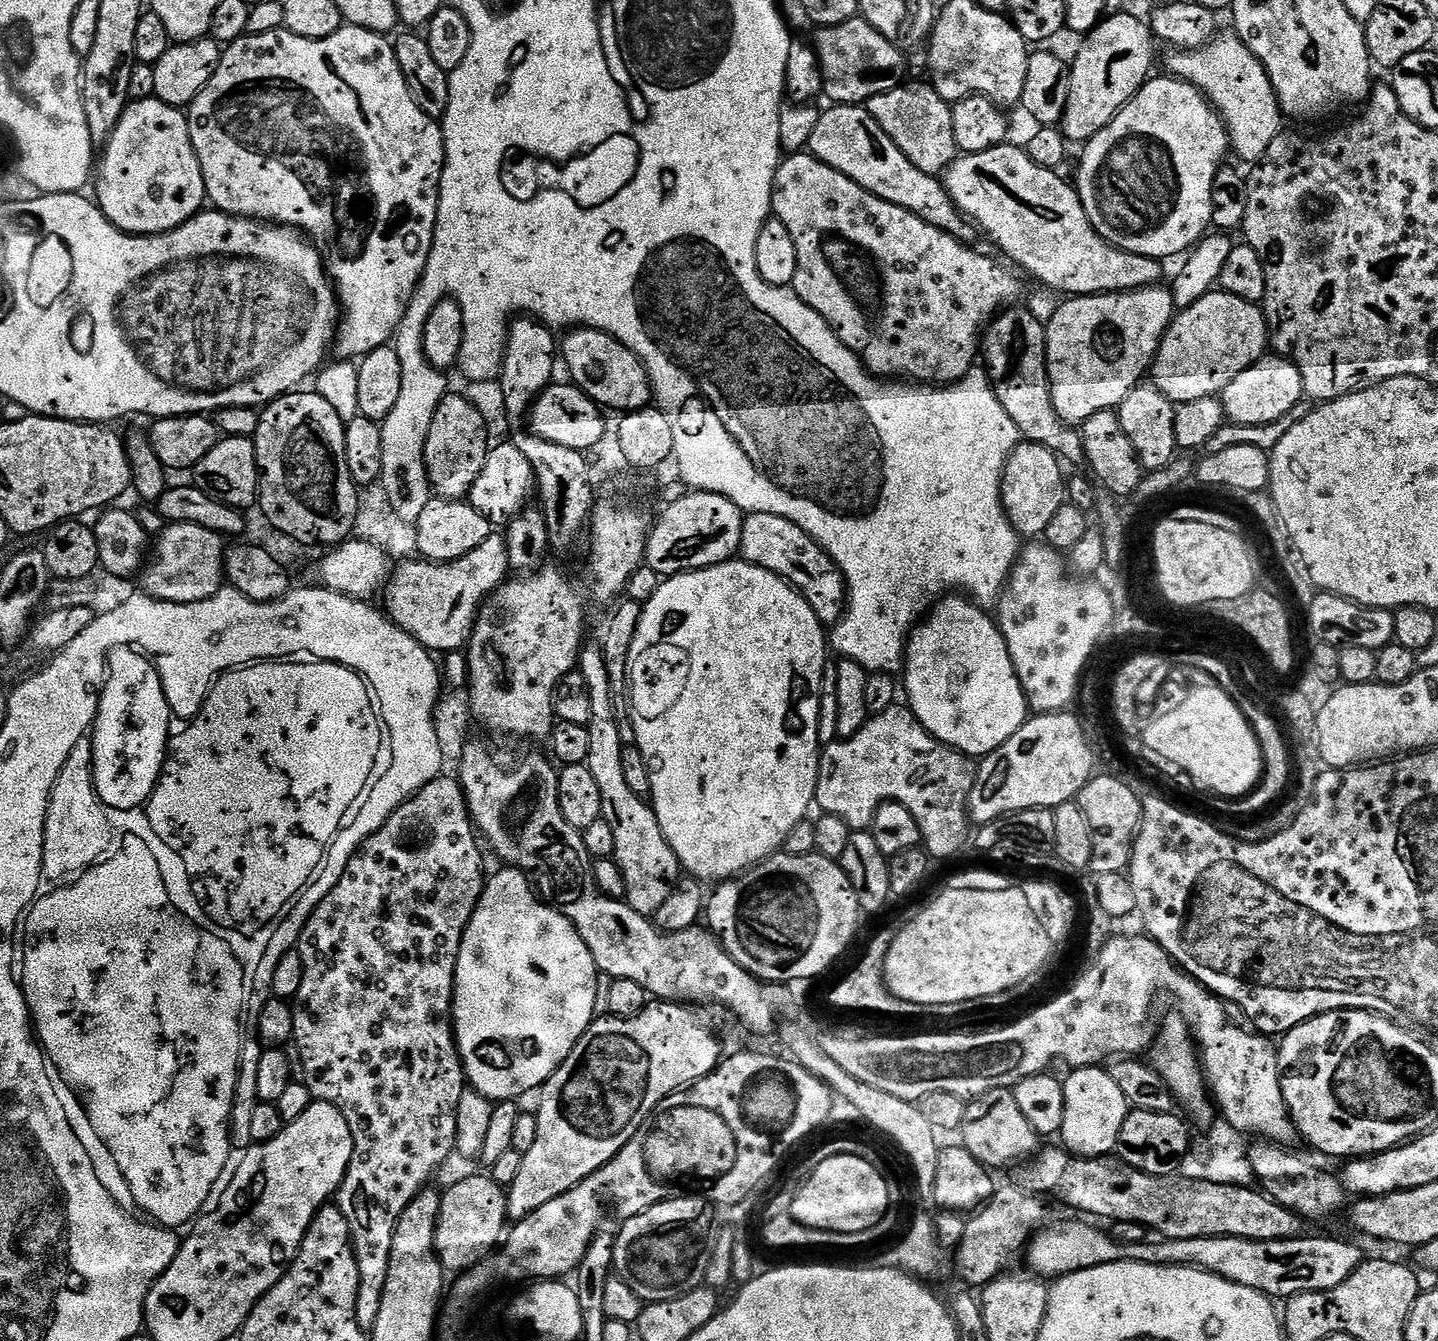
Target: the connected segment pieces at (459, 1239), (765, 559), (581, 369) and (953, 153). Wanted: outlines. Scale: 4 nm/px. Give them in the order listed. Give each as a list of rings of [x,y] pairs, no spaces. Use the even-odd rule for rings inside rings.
[[[491,1175],[468,1176],[465,1180],[450,1185],[448,1193],[445,1191],[440,1197],[440,1213],[436,1223],[436,1257],[439,1258],[440,1265],[452,1274],[467,1272],[501,1243],[508,1223],[508,1193],[498,1182],[492,1180]]]
[[[761,512],[747,513],[742,526],[739,555],[746,563],[762,566],[778,574],[787,584],[799,590],[806,602],[810,602],[810,610],[818,614],[821,624],[834,626],[842,619],[848,599],[844,575],[830,554],[826,554],[826,550],[822,550],[822,546],[818,546],[818,542],[814,542],[806,530],[786,517]]]
[[[576,326],[565,336],[568,337],[562,340],[562,364],[572,375],[571,383],[595,400],[601,409],[613,408],[617,414],[625,414],[653,403],[652,383],[644,363],[609,332]]]
[[[905,82],[900,87],[890,90],[886,94],[878,94],[867,102],[867,110],[890,134],[894,146],[931,176],[940,176],[947,172],[948,167],[958,155],[954,142],[954,118],[952,117],[952,104],[940,97],[936,89],[928,82]]]

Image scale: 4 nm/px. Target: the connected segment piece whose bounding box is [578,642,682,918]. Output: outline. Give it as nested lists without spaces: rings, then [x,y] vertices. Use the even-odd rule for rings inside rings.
[[[588,642],[580,649],[578,670],[586,678],[586,686],[590,686],[592,703],[592,721],[588,724],[590,754],[586,763],[602,794],[601,817],[610,822],[610,830],[614,830],[614,859],[626,882],[624,900],[634,910],[638,910],[638,914],[652,918],[658,910],[662,910],[666,898],[670,898],[670,894],[676,891],[676,886],[682,879],[680,860],[674,854],[670,842],[666,842],[651,803],[638,798],[638,794],[633,794],[626,782],[622,770],[622,750],[625,744],[620,741],[618,734],[618,722],[612,709],[610,678],[599,643]]]

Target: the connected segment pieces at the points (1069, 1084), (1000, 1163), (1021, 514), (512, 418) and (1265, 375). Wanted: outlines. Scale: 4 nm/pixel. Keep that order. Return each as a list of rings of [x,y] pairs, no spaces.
[[[1100,1066],[1073,1068],[1063,1077],[1066,1094],[1066,1118],[1062,1118],[1058,1136],[1063,1147],[1073,1156],[1108,1158],[1115,1153],[1122,1122],[1126,1122],[1130,1105],[1118,1087],[1111,1071]]]
[[[995,1088],[981,1096],[972,1097],[966,1106],[960,1129],[965,1150],[974,1154],[977,1162],[989,1170],[1004,1168],[1019,1160],[1027,1161],[1036,1155],[1042,1144],[1042,1137],[1036,1133],[1034,1126],[1030,1126],[1030,1122],[1026,1122],[1010,1088]]]
[[[1027,442],[1018,445],[1008,459],[1008,465],[1004,467],[1000,497],[1008,520],[1021,537],[1043,537],[1046,526],[1050,526],[1054,514],[1058,514],[1060,507],[1065,504],[1066,473],[1064,474],[1060,466],[1062,467],[1061,458],[1050,450],[1046,450],[1046,446]]]
[[[518,316],[509,323],[507,346],[504,348],[498,381],[511,429],[516,430],[524,424],[534,401],[553,381],[554,366],[558,364],[558,340],[554,336],[550,327],[535,317]]]
[[[1265,358],[1254,366],[1242,370],[1222,393],[1224,415],[1233,424],[1260,425],[1283,420],[1296,408],[1299,400],[1305,399],[1302,374],[1283,358]]]

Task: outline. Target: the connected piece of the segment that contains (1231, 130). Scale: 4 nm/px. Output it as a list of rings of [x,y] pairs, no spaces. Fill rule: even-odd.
[[[1220,34],[1206,46],[1191,50],[1180,50],[1172,55],[1176,56],[1169,58],[1167,71],[1177,80],[1185,80],[1187,84],[1193,84],[1205,96],[1208,103],[1220,113],[1228,131],[1231,151],[1235,155],[1237,152],[1248,163],[1248,166],[1259,162],[1266,154],[1270,142],[1274,142],[1274,138],[1279,136],[1282,131],[1280,104],[1276,101],[1276,92],[1272,89],[1272,83],[1262,66],[1262,62],[1235,34],[1229,34],[1229,36]]]

